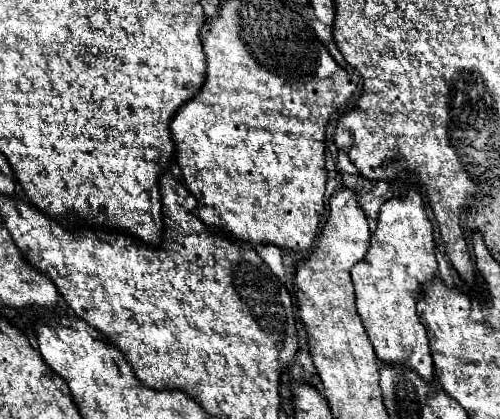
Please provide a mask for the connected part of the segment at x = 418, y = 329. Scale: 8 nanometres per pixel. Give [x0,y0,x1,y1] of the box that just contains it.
[351,187,437,383]

